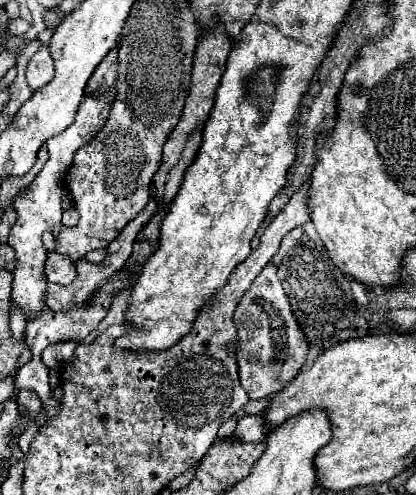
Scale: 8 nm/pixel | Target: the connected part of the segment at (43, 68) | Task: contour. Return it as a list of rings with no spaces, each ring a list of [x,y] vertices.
[[[40,47],[26,67],[26,83],[32,91],[44,87],[54,77],[54,61],[48,47]]]

